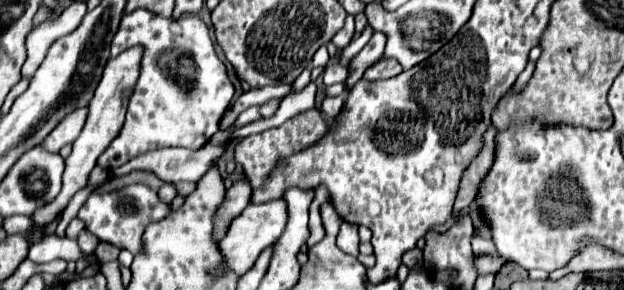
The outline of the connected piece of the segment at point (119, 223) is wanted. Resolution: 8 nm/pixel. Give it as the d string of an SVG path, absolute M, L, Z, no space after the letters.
M133 183L125 185L115 191L107 193L95 193L91 195L85 205L79 209L79 219L83 219L85 229L91 231L99 241L111 243L119 249L127 249L133 255L143 251L143 231L149 223L159 221L171 213L171 205L163 203L157 197L157 191L149 189L147 185Z

